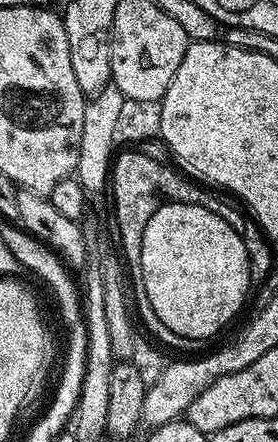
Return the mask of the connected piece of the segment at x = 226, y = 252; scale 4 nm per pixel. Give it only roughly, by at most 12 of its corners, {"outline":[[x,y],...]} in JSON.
{"outline":[[164,202],[141,240],[149,305],[211,341],[252,290],[245,241]]}

